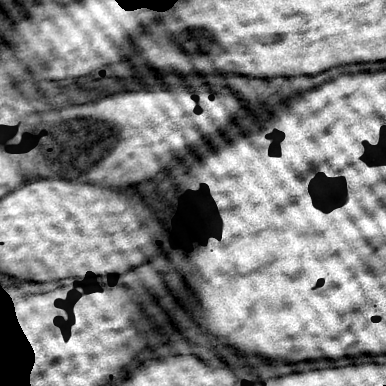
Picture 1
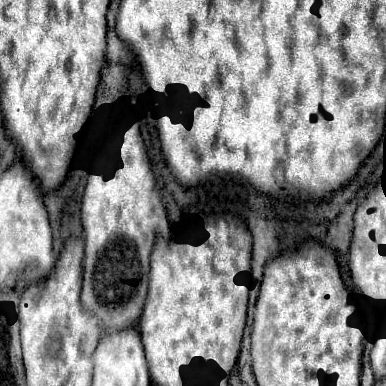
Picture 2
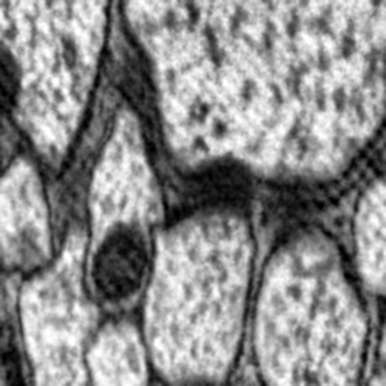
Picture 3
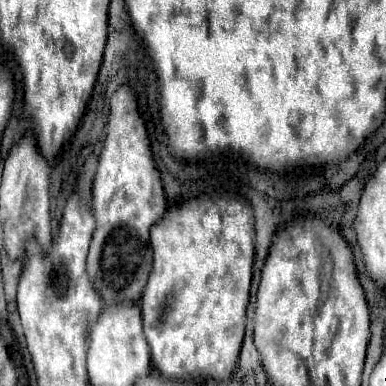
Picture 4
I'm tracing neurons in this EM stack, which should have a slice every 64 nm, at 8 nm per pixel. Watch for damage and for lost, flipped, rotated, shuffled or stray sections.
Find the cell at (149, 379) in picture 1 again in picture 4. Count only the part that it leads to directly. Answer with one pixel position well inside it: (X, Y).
(382, 231)

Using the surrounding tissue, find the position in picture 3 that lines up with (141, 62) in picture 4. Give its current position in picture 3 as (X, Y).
(141, 62)

